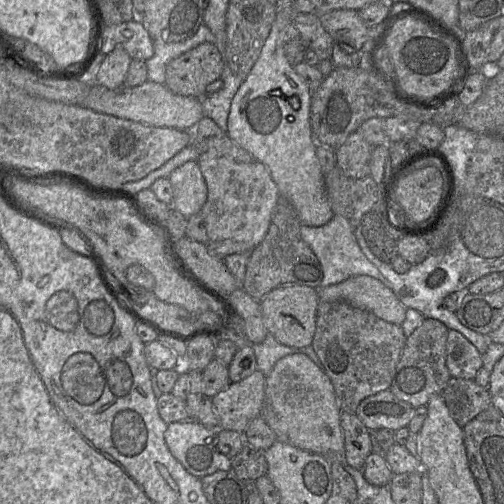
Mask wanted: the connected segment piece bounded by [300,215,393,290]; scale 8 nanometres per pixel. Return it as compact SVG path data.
M334 215L323 226L301 225L300 234L301 238L312 249L321 264L323 278L320 287L340 283L352 276L368 275L381 281L385 286L393 290L393 284L385 278L362 252L354 235L354 227L343 216Z

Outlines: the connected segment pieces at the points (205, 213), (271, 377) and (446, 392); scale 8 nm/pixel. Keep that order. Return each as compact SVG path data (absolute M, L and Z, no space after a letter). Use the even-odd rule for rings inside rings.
M201 153L197 163L207 185L207 200L200 211L210 242L233 240L243 242L251 248L256 247L265 237L280 193L268 169L257 161L239 163L221 154Z
M302 351L279 359L265 379L265 404L270 404L286 425L288 444L315 454L343 454L344 435L340 425L342 410L331 380L323 367L317 365Z
M451 377L441 394L450 415L460 427L491 405L488 389L476 384L474 379Z

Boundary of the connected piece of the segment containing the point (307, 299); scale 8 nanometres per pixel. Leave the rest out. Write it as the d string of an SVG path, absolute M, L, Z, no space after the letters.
M286 283L271 290L259 302L268 334L271 334L279 343L294 349L303 349L311 345L316 330L319 303L317 288Z

